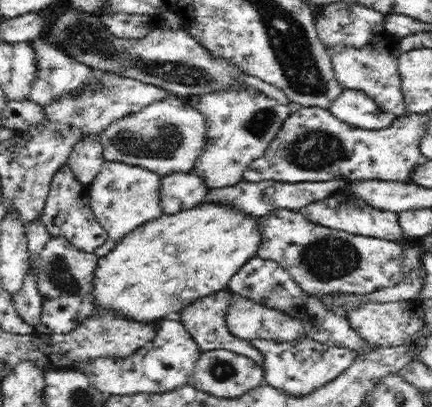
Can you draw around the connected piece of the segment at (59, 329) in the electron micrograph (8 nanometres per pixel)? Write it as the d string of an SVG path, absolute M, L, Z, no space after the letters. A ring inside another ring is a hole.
M53 238L47 246L45 246L45 249L43 250L43 253L41 256L39 256L38 261L38 269L40 270L40 282L39 282L39 290L41 293L43 293L43 314L41 318L41 322L37 326L34 327L35 332L41 334L41 335L65 335L73 332L75 328L79 328L79 325L81 325L81 322L84 320L87 320L89 316L91 316L94 313L94 309L96 307L99 307L99 303L97 303L97 300L95 300L95 282L96 282L96 273L99 266L99 260L101 255L95 254L95 253L85 253L82 251L77 251L69 241L63 239L63 238Z

